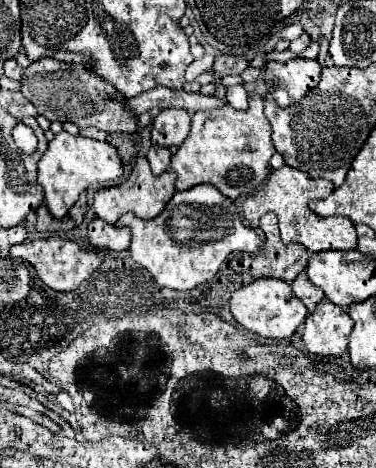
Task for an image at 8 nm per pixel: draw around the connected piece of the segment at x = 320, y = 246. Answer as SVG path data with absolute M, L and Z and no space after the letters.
M283 165L281 169L271 171L265 185L257 193L247 197L247 201L243 203L243 215L247 217L247 221L257 223L261 215L273 211L279 217L283 243L295 241L313 253L327 251L327 249L341 249L341 251L357 249L357 233L353 221L345 217L319 217L309 209L309 201L325 198L332 193L333 189L333 183L327 179L309 177L299 169Z

